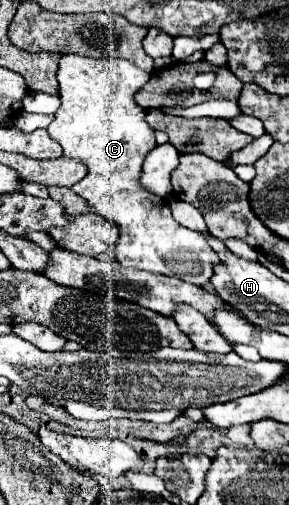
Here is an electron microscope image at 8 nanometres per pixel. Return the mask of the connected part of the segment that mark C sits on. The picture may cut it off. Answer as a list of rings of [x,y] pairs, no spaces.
[[[62,55],[60,69],[58,69],[58,85],[60,85],[60,109],[56,119],[48,125],[48,133],[54,141],[58,141],[64,149],[66,157],[74,157],[88,167],[88,175],[76,183],[72,189],[86,199],[92,213],[104,215],[106,221],[114,223],[120,233],[112,243],[112,257],[124,265],[134,269],[146,269],[162,275],[176,275],[182,281],[194,285],[206,285],[212,275],[214,263],[218,263],[216,251],[206,243],[206,239],[182,225],[178,225],[170,213],[168,201],[158,199],[156,195],[146,193],[146,189],[138,187],[138,175],[142,171],[144,157],[150,149],[156,147],[154,129],[146,123],[146,109],[138,107],[134,101],[136,91],[148,79],[138,72],[138,67],[124,59],[88,59],[80,55]]]

